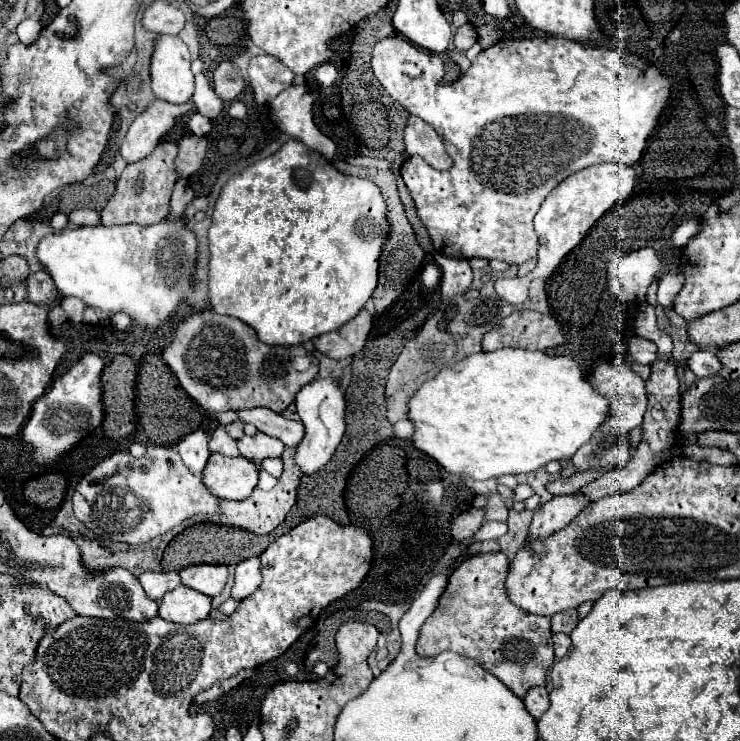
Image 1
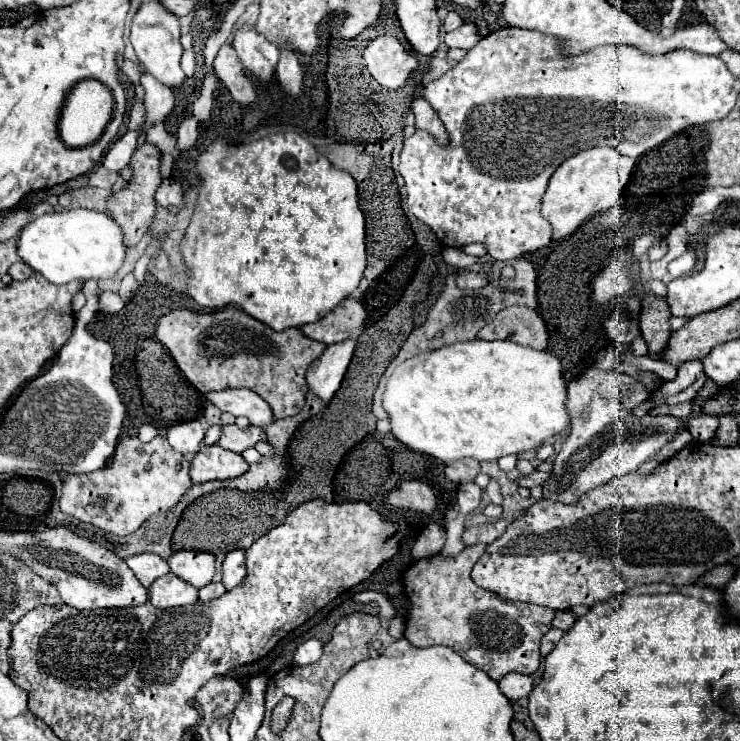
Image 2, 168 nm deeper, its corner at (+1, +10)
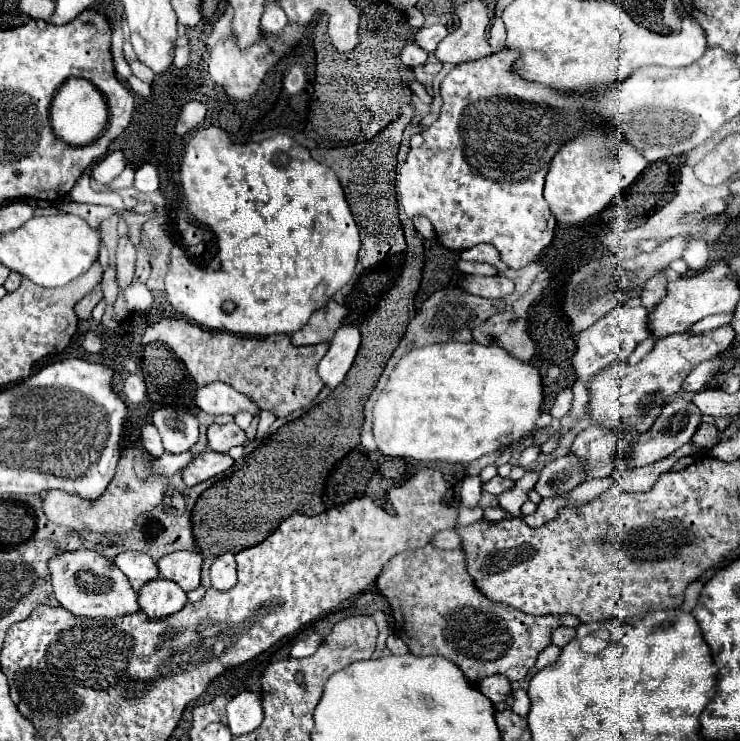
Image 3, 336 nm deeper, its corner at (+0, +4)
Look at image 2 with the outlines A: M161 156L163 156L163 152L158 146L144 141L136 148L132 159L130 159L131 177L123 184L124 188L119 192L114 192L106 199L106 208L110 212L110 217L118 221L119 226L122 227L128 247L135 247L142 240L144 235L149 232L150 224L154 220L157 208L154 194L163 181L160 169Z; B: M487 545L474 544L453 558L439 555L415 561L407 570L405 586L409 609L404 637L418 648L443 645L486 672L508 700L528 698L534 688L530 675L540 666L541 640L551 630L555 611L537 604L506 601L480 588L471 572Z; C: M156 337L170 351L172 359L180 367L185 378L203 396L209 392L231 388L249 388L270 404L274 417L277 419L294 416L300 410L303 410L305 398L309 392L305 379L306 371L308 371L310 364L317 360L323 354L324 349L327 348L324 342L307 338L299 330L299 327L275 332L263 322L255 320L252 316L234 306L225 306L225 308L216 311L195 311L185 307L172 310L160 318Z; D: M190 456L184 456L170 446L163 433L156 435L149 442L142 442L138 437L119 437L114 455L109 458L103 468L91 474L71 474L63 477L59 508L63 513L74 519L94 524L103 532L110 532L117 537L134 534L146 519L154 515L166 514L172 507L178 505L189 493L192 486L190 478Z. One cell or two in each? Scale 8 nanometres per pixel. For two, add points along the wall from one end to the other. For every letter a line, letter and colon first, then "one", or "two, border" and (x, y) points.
A: one
B: two, border (529, 675), (516, 672), (506, 673), (498, 682)
C: one
D: one

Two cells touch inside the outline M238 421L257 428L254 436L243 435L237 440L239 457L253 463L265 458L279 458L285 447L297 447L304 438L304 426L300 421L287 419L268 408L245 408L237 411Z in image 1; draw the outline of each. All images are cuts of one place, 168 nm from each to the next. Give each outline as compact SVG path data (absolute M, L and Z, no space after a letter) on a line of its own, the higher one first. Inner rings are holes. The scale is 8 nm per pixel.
M245 408L237 411L238 421L251 424L263 435L276 438L286 447L297 447L304 438L304 426L300 421L287 419L268 408Z
M262 432L254 436L243 435L237 440L239 457L253 463L262 463L265 458L279 458L285 451L285 444L276 438L263 435Z

